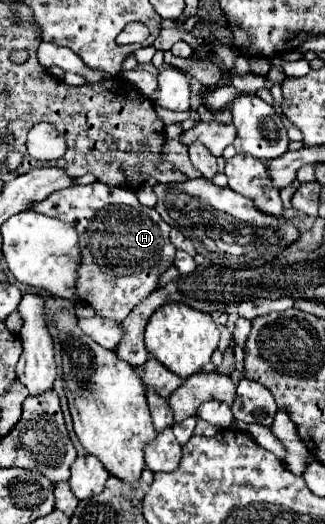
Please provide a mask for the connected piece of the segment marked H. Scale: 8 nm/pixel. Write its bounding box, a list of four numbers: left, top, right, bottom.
[32,182,176,322]

